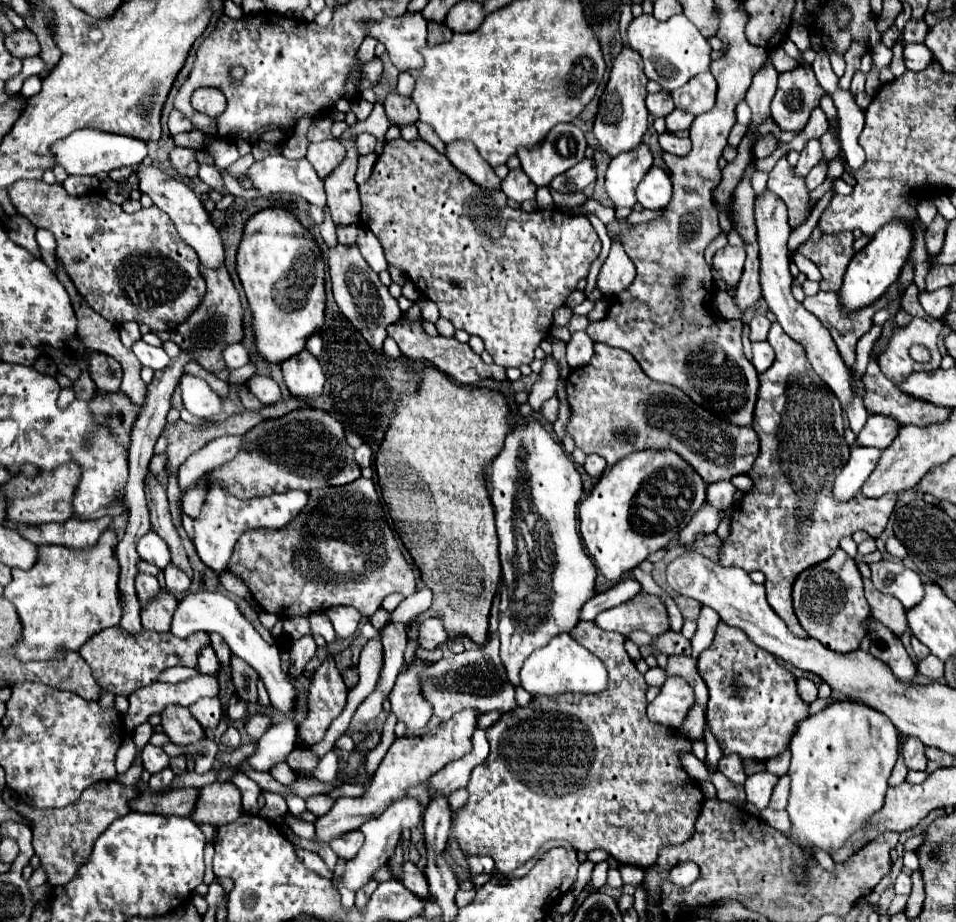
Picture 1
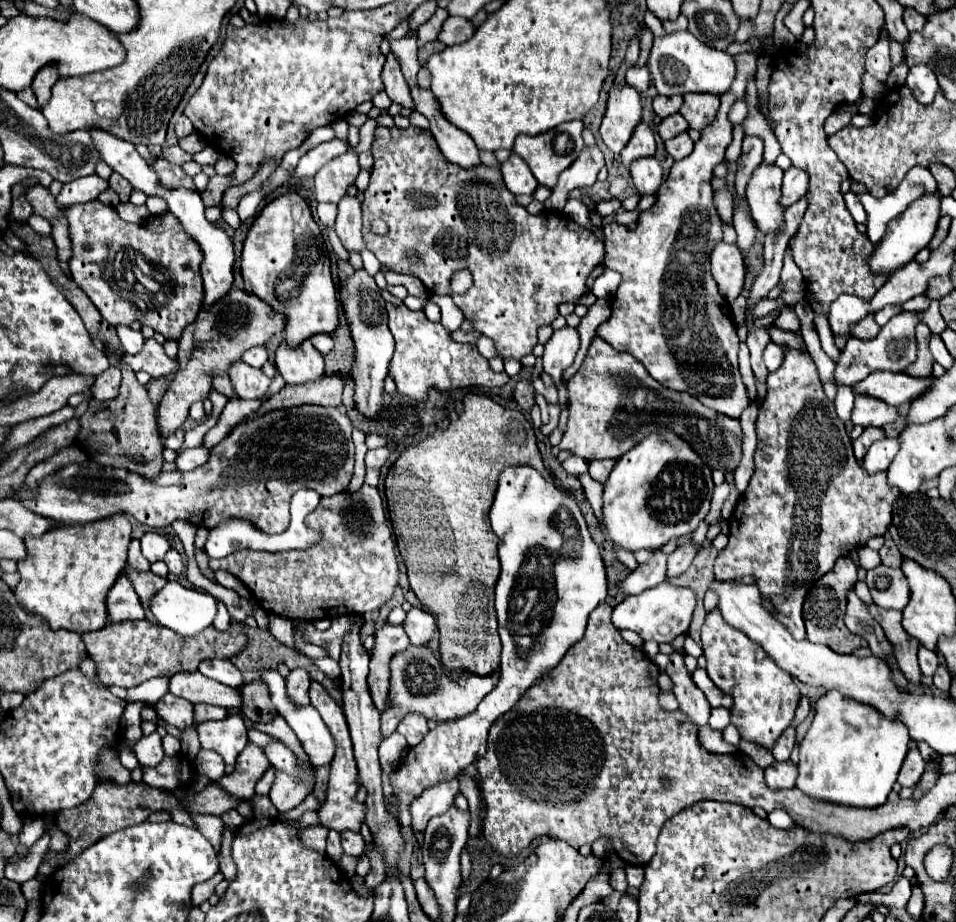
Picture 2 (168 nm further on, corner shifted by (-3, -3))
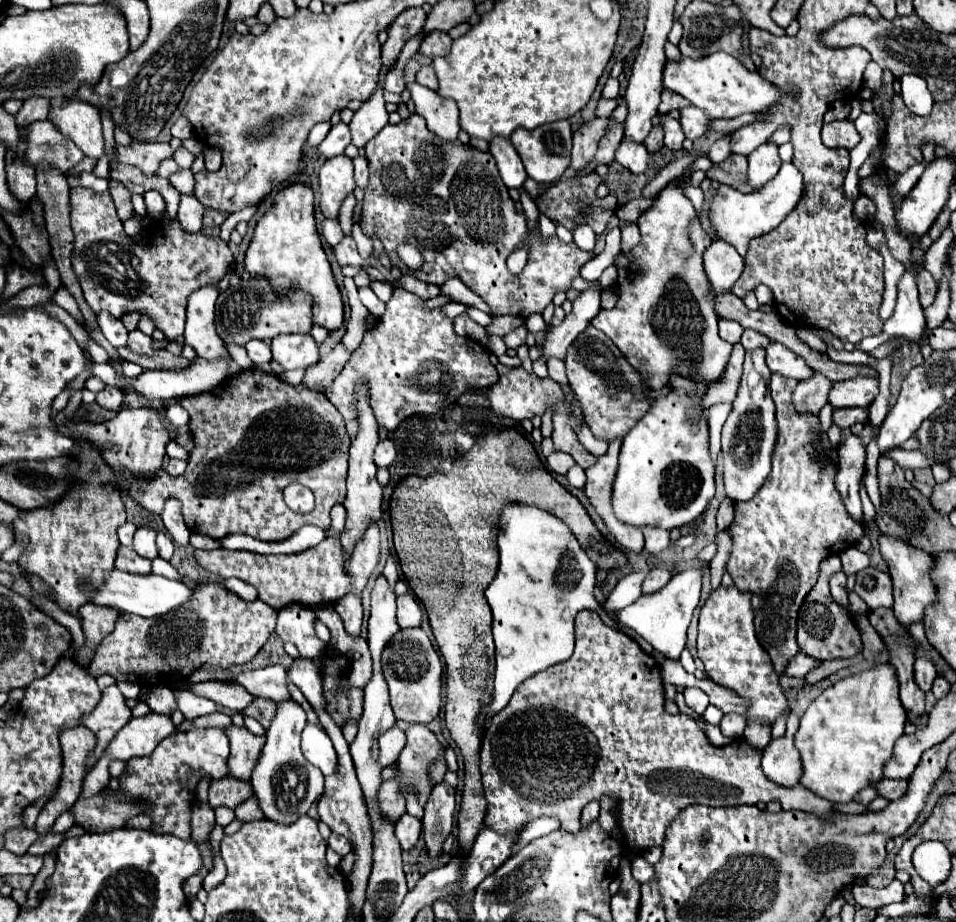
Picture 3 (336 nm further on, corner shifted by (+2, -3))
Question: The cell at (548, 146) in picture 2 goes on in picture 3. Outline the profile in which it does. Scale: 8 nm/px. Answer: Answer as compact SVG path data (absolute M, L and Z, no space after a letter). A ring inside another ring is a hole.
M557 120L553 124L543 124L535 130L519 128L511 134L511 142L513 142L515 150L519 152L529 178L533 178L535 182L541 182L541 184L555 184L563 176L563 172L569 168L571 136L573 136L571 122L569 120Z

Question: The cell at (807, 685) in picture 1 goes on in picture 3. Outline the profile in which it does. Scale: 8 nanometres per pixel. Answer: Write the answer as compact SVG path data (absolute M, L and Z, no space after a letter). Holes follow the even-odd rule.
M791 712L787 718L787 732L779 740L771 740L763 750L763 772L765 776L785 788L791 788L801 778L801 760L793 744L793 736L799 726L799 714Z

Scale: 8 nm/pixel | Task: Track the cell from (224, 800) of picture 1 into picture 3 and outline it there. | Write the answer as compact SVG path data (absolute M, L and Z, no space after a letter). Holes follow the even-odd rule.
M231 726L225 732L231 740L231 754L227 762L229 776L235 780L249 782L255 770L255 762L259 762L265 736L255 736L247 728L237 728L237 726Z

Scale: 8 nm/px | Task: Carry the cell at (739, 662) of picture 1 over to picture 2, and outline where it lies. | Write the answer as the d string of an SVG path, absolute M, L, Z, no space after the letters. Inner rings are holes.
M718 608L708 612L704 620L702 650L708 660L708 676L722 692L734 698L730 712L732 724L740 730L740 736L764 748L772 748L776 738L790 726L800 700L800 690L792 676L780 670L758 642L750 640L742 630L728 626Z

